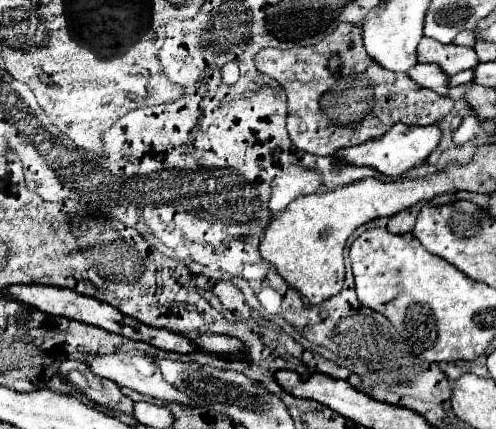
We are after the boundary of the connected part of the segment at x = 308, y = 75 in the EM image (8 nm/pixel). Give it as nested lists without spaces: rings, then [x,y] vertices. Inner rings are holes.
[[[341,23],[329,37],[325,37],[321,43],[311,47],[297,47],[297,49],[261,49],[257,53],[255,65],[261,73],[275,79],[287,93],[287,131],[293,145],[305,153],[313,155],[333,155],[341,147],[353,147],[359,143],[365,143],[369,139],[385,135],[387,129],[391,129],[395,123],[405,125],[433,125],[441,121],[451,109],[453,99],[441,97],[431,89],[419,87],[415,81],[409,79],[407,73],[393,73],[387,69],[381,69],[367,53],[361,41],[361,29],[357,25]],[[331,53],[339,53],[343,59],[343,75],[333,75],[327,69],[327,61]]]

